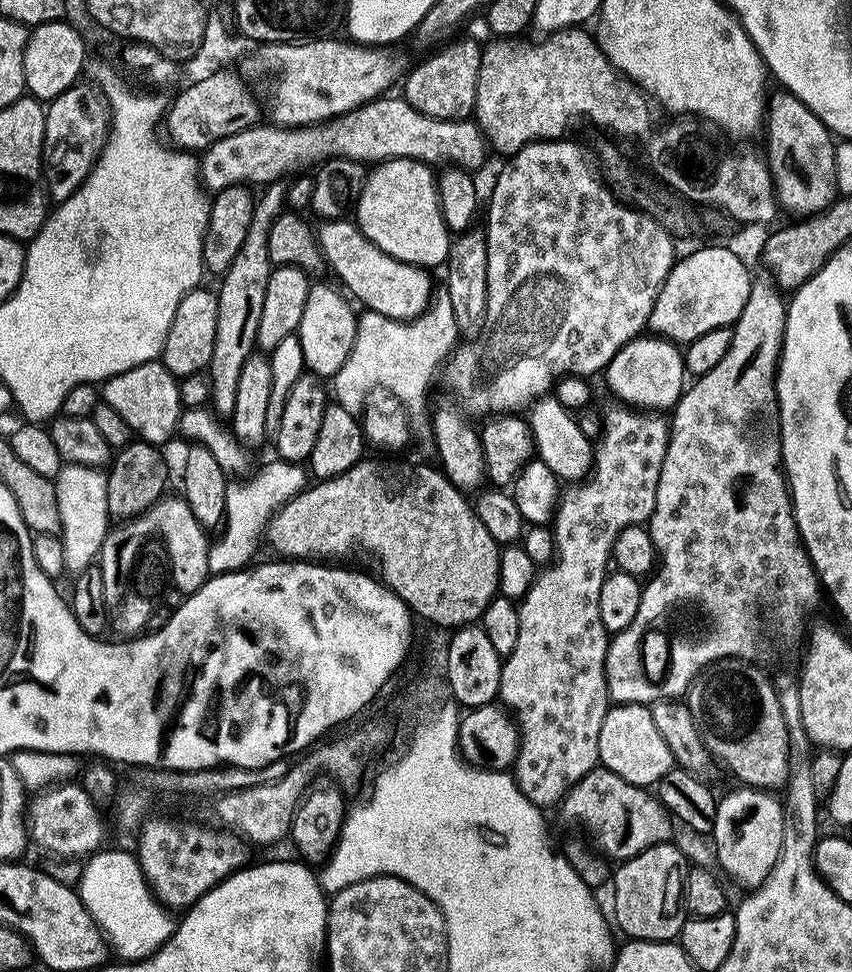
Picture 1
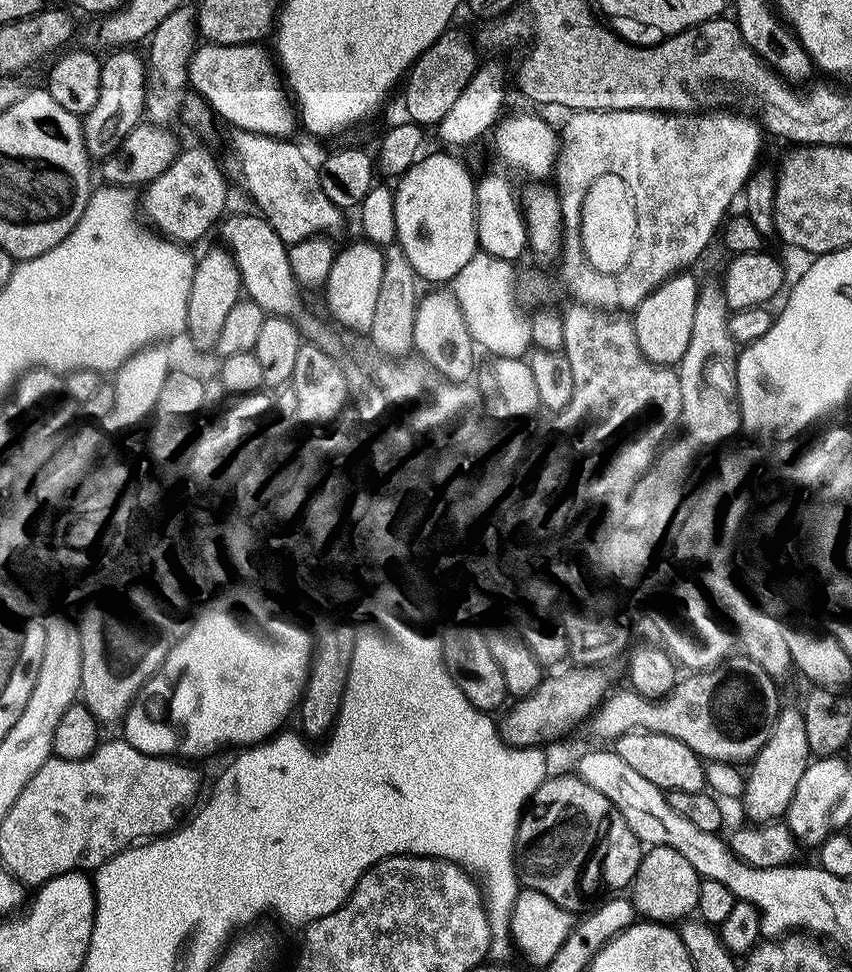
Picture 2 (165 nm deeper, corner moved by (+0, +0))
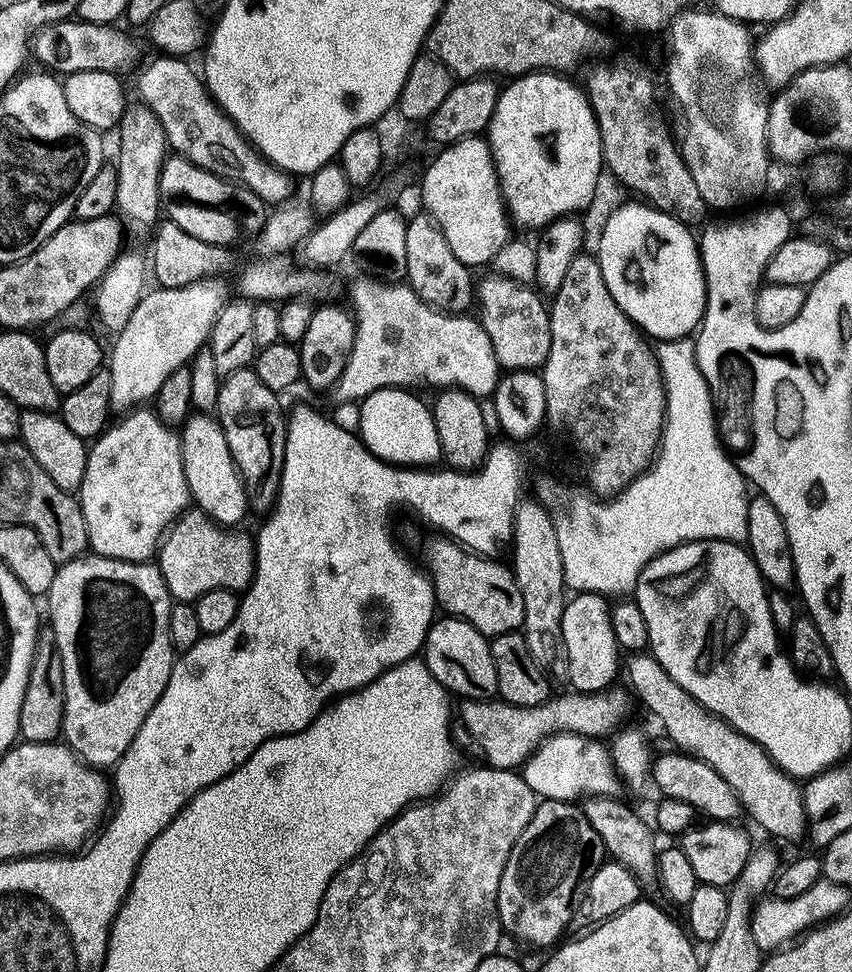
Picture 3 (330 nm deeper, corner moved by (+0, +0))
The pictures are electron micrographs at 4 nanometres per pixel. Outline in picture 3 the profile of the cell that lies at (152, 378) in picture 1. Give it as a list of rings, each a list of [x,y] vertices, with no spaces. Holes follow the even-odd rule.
[[[192,414],[184,421],[182,431],[179,433],[180,449],[184,459],[184,473],[188,483],[189,497],[194,501],[195,507],[208,514],[211,520],[221,526],[240,526],[244,515],[249,515],[248,493],[244,490],[244,483],[240,473],[236,470],[236,463],[228,449],[226,434],[222,430],[219,419],[212,414]]]

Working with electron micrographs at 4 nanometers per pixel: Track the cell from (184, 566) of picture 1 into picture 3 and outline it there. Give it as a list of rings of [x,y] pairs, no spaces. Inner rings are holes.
[[[148,406],[137,407],[135,410],[121,415],[119,419],[120,424],[113,423],[111,426],[105,428],[95,440],[91,441],[90,447],[87,449],[88,461],[86,462],[85,476],[82,478],[82,482],[78,489],[80,509],[86,518],[88,547],[95,555],[114,558],[115,560],[148,562],[157,555],[160,542],[164,538],[164,533],[172,527],[172,523],[184,513],[190,504],[188,483],[186,482],[186,474],[184,473],[184,459],[182,458],[182,450],[180,449],[180,437],[169,425],[163,424],[155,411]]]

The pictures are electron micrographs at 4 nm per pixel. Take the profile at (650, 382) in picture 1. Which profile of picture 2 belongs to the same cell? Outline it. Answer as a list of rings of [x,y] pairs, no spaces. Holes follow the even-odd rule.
[[[673,274],[634,309],[638,346],[655,364],[679,365],[686,346],[690,346],[690,326],[694,326],[694,306],[698,280],[692,274]]]

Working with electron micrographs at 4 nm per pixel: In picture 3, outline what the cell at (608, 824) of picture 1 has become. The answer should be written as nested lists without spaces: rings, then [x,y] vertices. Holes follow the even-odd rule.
[[[541,799],[526,830],[522,830],[518,842],[514,842],[514,850],[510,850],[510,858],[506,858],[506,866],[498,882],[496,909],[500,915],[501,929],[507,935],[509,932],[514,939],[521,940],[532,948],[551,949],[561,939],[559,936],[568,932],[568,924],[572,921],[576,902],[583,893],[585,883],[592,877],[594,870],[605,863],[605,860],[606,853],[602,838],[598,830],[590,826],[579,803]]]

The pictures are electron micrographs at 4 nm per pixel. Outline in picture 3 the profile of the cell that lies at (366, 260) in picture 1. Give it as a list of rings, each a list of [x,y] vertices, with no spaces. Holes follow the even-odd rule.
[[[160,54],[155,58],[157,60],[150,61],[135,73],[136,92],[140,95],[137,96],[139,103],[158,118],[168,138],[169,149],[210,174],[243,184],[268,206],[280,206],[291,201],[293,177],[276,168],[253,148],[240,133],[240,127],[216,105],[201,73],[197,69],[195,72],[188,65],[189,61],[179,56]]]

